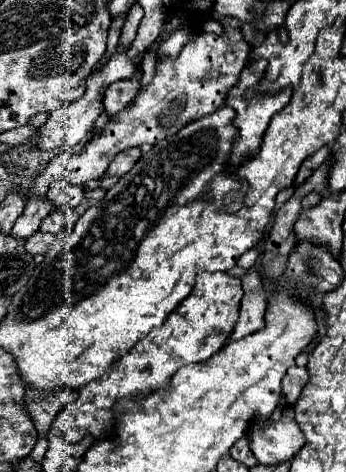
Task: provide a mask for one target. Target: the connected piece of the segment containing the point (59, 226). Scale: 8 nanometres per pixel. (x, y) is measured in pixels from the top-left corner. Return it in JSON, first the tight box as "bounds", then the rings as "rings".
{"bounds":[41,210,63,234],"rings":[[[53,210],[41,224],[41,232],[51,232],[51,234],[59,234],[63,230],[63,212],[61,210]]]}

